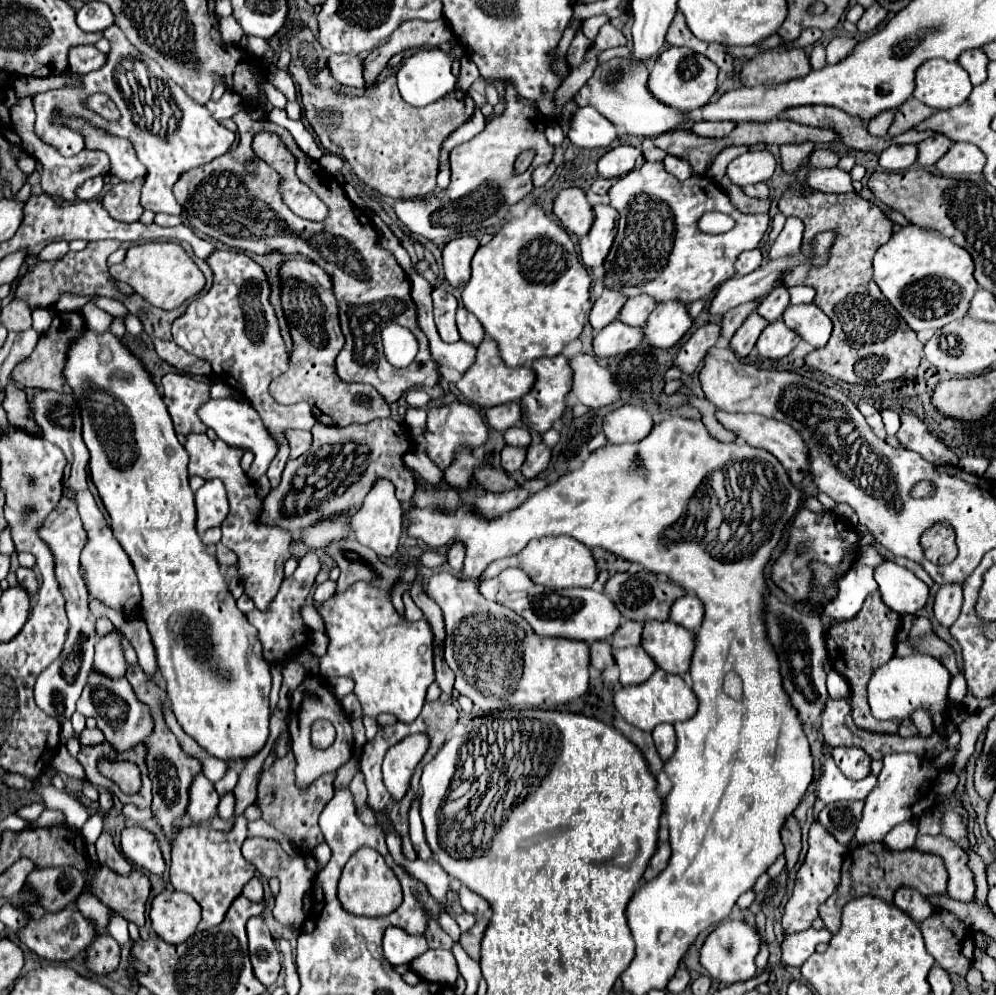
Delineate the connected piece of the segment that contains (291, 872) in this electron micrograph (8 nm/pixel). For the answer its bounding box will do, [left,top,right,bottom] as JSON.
[243,837,315,929]

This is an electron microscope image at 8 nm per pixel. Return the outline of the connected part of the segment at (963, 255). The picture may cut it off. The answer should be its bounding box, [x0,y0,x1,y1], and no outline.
[873,225,979,331]

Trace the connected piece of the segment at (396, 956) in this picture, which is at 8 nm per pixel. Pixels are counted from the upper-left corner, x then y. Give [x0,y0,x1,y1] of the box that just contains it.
[383,927,427,965]

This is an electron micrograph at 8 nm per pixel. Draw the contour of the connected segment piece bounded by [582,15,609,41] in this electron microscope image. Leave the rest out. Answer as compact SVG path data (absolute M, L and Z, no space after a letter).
M597 15L597 17L590 17L583 21L582 31L587 37L587 39L595 39L597 37L597 33L599 33L599 29L605 25L609 21L609 17L605 17L605 15Z

